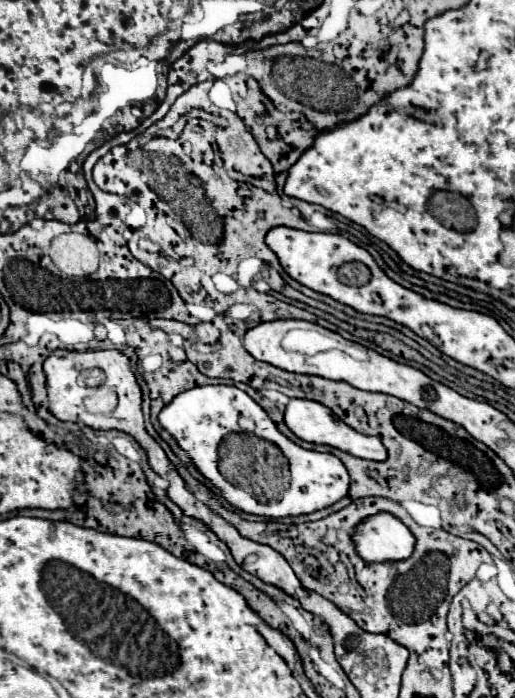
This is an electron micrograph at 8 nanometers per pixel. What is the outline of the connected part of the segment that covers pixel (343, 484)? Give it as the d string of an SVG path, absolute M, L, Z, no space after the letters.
M205 385L185 391L183 395L179 395L179 399L173 399L167 407L163 407L163 411L159 413L159 423L185 451L187 459L205 477L205 481L213 485L239 511L261 517L275 517L275 519L295 517L325 509L337 503L339 499L343 499L349 491L349 473L335 455L309 451L289 441L269 419L269 415L245 391L233 385Z

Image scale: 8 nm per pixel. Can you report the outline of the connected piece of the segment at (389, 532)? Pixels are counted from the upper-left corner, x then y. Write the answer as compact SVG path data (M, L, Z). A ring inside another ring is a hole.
M379 511L361 519L351 533L357 555L367 563L405 561L415 551L415 537L395 515Z

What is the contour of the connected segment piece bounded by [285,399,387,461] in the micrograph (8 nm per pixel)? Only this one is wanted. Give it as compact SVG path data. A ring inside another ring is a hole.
M291 399L285 409L285 425L303 441L317 443L317 445L331 445L331 447L337 447L345 453L351 453L353 457L359 457L359 459L371 459L371 461L387 459L387 449L381 443L381 439L357 433L355 429L347 427L339 417L333 415L331 409L323 407L321 403L307 401L307 399Z

